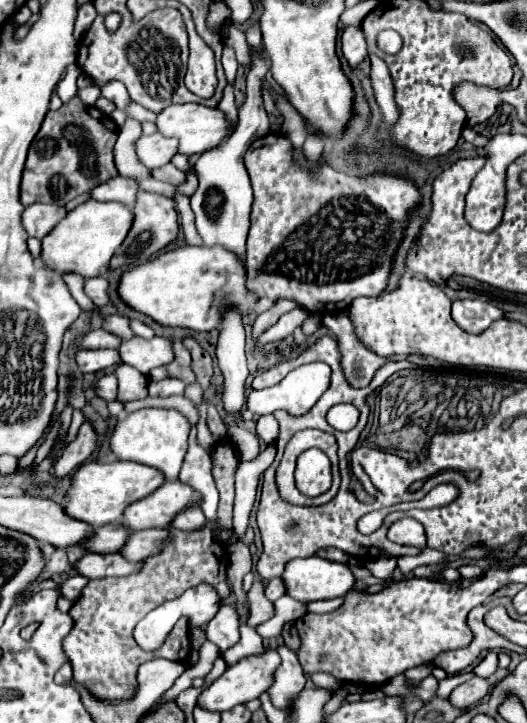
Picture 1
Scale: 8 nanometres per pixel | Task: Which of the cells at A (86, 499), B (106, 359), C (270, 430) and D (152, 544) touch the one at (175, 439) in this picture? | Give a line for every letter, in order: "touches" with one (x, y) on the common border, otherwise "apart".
A: touches (142, 463)
B: apart
C: apart
D: apart

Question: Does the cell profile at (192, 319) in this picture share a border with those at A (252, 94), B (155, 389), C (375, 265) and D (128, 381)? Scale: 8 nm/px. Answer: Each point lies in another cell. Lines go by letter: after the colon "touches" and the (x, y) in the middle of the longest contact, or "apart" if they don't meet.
A: touches (227, 251)
B: apart
C: touches (245, 282)
D: apart

